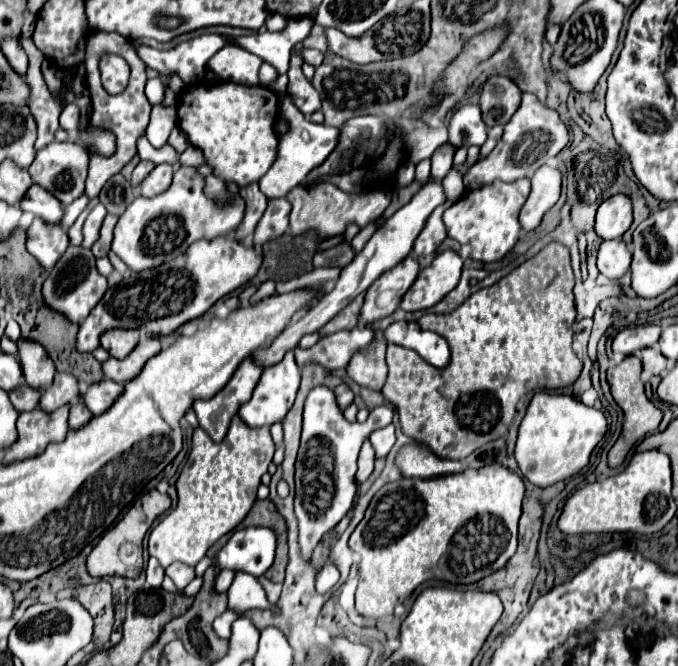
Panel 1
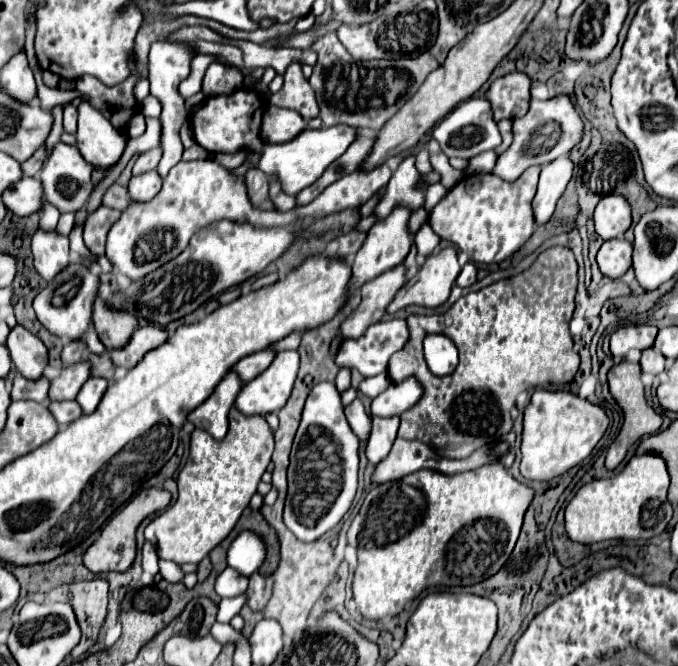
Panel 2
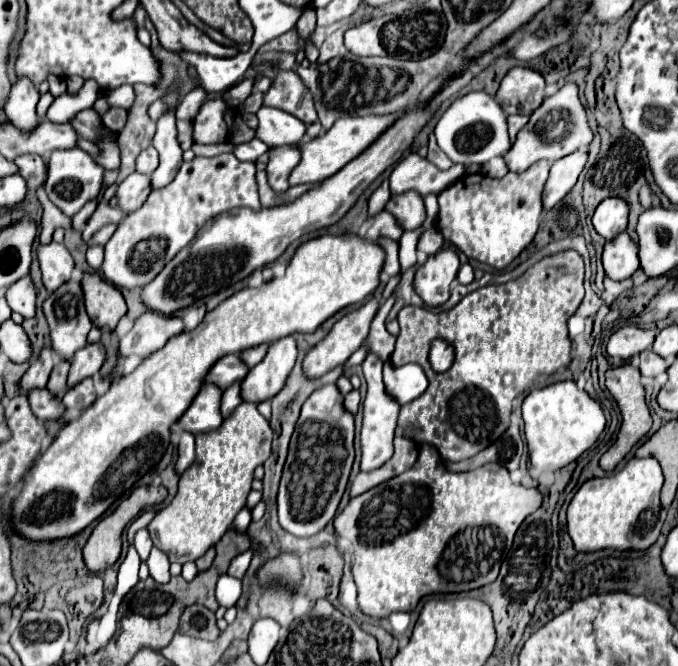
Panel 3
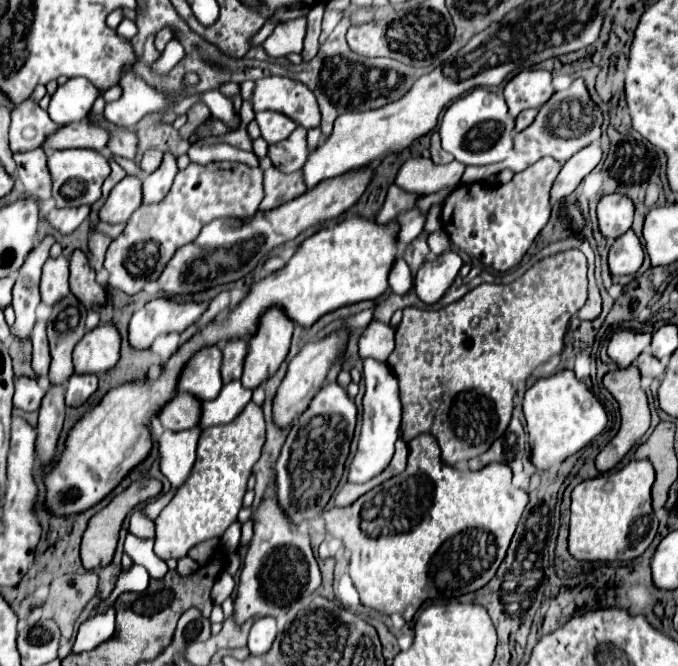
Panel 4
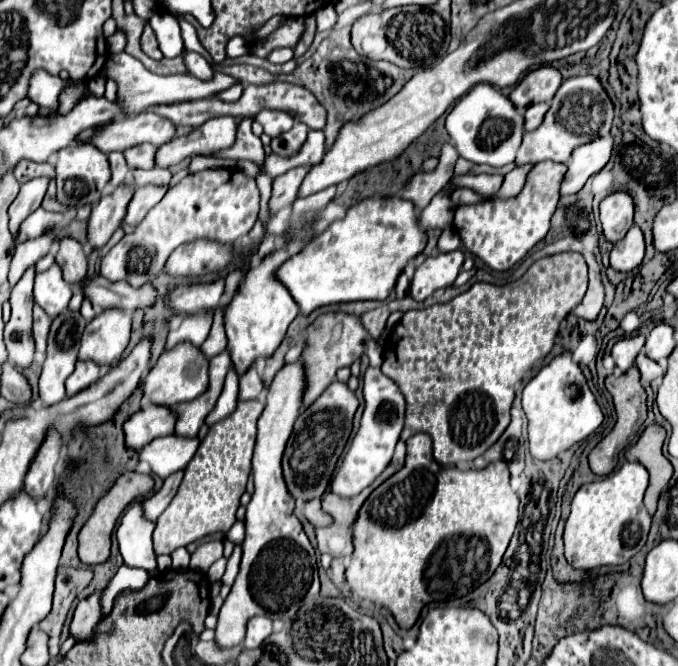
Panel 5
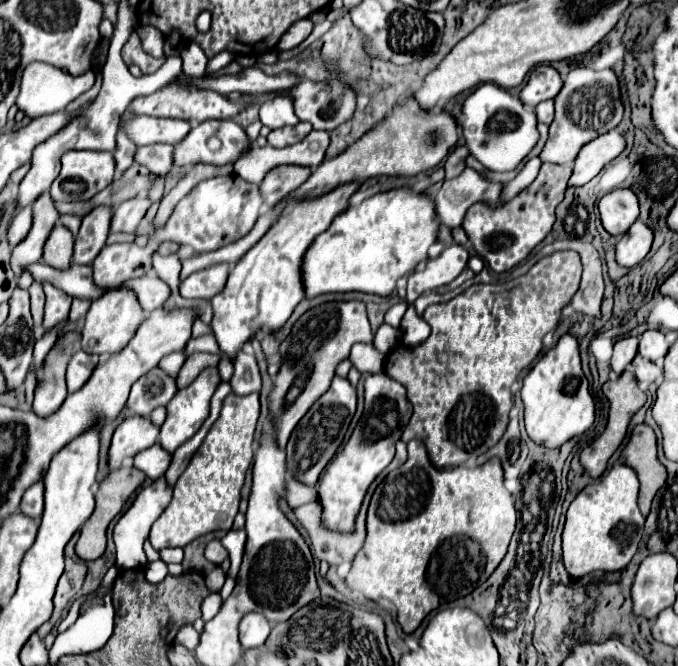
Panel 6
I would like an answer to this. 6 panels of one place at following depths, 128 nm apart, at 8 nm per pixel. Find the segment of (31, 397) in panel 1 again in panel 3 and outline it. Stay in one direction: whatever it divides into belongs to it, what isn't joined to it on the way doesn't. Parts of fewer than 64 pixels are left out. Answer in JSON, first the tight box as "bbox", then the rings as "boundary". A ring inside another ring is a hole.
{"bbox":[20,346,54,394],"boundary":[[[44,346],[36,358],[36,362],[30,364],[28,372],[24,374],[20,386],[22,386],[22,392],[26,394],[28,390],[32,388],[44,388],[46,382],[48,382],[48,376],[52,372],[52,364],[54,364],[54,358],[52,358],[52,348]]]}

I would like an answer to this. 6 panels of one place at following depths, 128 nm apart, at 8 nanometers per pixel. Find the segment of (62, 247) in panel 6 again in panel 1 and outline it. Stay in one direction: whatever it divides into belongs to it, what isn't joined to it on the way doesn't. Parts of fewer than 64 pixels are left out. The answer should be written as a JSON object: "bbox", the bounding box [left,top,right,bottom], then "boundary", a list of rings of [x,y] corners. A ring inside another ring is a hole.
{"bbox":[100,328,138,358],"boundary":[[[112,328],[100,336],[100,346],[110,352],[110,356],[124,358],[128,356],[134,346],[138,344],[138,330],[124,330],[124,328]]]}

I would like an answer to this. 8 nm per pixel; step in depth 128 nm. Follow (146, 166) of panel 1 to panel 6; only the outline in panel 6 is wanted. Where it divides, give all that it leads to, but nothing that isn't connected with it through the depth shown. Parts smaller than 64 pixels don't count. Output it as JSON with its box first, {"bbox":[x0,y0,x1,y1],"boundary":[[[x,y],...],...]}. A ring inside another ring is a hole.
{"bbox":[174,120,250,166],"boundary":[[[208,120],[208,122],[196,124],[190,130],[190,134],[180,144],[176,144],[174,166],[192,166],[192,164],[198,164],[198,162],[214,164],[214,166],[234,164],[248,150],[250,150],[250,140],[248,140],[242,126],[238,126],[232,120]]]}

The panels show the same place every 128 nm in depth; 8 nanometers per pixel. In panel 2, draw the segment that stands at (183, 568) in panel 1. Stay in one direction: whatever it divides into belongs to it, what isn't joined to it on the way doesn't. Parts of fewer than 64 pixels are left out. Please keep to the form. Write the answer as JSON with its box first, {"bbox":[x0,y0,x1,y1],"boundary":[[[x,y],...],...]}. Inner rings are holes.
{"bbox":[158,560,184,582],"boundary":[[[160,560],[160,562],[158,562],[158,566],[160,566],[160,576],[162,576],[164,580],[168,580],[168,582],[180,582],[180,580],[184,578],[184,574],[182,574],[180,566],[178,566],[178,564],[174,564],[174,562]]]}

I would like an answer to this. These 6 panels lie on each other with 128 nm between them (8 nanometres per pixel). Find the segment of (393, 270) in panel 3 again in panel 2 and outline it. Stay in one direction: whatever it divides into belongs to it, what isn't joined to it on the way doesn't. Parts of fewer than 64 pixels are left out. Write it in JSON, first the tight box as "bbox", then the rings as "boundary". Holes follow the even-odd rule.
{"bbox":[350,208,412,290],"boundary":[[[396,208],[396,210],[392,210],[390,216],[386,216],[384,220],[378,220],[370,228],[364,246],[360,248],[360,252],[352,260],[352,280],[350,280],[350,284],[352,284],[354,290],[360,288],[364,282],[368,282],[368,280],[380,276],[382,272],[392,270],[394,266],[404,262],[404,258],[408,256],[410,246],[412,246],[412,234],[408,232],[408,216],[410,216],[408,208]]]}

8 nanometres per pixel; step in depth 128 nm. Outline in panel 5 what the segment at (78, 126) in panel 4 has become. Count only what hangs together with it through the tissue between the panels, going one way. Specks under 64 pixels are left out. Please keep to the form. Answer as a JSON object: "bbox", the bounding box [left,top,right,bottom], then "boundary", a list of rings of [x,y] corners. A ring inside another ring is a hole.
{"bbox":[78,112,176,152],"boundary":[[[140,112],[136,116],[120,118],[114,124],[102,128],[96,132],[94,128],[84,130],[78,138],[90,140],[94,146],[98,146],[102,152],[112,150],[126,150],[144,142],[150,142],[154,146],[162,146],[170,142],[176,134],[176,126],[154,112]]]}

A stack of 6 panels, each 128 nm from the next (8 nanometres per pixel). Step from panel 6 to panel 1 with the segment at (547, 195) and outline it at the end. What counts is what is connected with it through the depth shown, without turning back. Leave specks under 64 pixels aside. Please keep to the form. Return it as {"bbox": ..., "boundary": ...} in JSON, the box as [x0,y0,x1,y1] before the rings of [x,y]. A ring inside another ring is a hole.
{"bbox":[442,176,530,262],"boundary":[[[530,176],[520,178],[512,184],[494,180],[492,184],[484,184],[480,188],[462,194],[462,198],[456,204],[452,204],[442,216],[448,238],[460,244],[468,244],[472,248],[470,252],[472,260],[478,262],[502,260],[520,238],[522,228],[520,228],[518,214],[528,198],[528,192],[530,192]]]}

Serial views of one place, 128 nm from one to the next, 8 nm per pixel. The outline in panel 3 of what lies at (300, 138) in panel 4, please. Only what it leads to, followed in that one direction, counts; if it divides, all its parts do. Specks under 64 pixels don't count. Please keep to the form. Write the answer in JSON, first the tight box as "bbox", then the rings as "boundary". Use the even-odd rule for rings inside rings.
{"bbox":[268,144,300,194],"boundary":[[[286,144],[280,148],[272,148],[268,150],[270,160],[268,160],[268,182],[270,186],[282,194],[288,190],[288,172],[292,172],[292,168],[296,168],[296,164],[300,162],[300,150],[298,144]]]}

